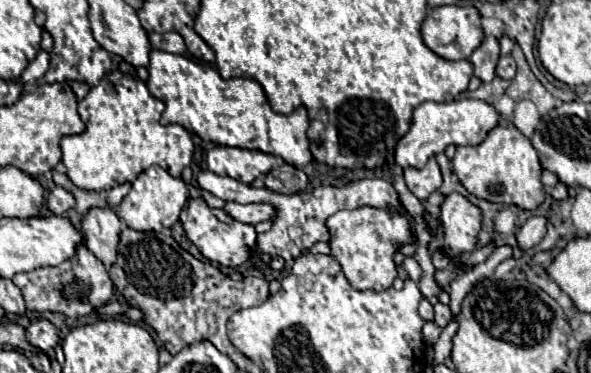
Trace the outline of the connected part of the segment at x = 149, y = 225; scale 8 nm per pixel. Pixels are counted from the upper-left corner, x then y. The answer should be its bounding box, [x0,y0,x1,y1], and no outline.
[118,166,188,232]

